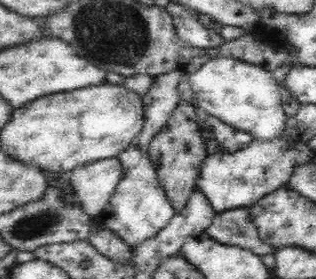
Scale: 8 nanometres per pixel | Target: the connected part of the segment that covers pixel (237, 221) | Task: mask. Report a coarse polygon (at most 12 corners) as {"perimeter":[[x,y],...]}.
{"perimeter":[[250,208],[215,211],[206,231],[255,255],[272,252],[260,240]]}

